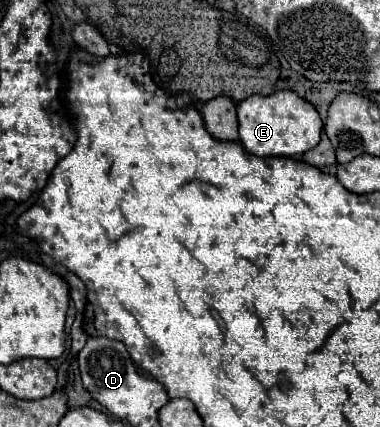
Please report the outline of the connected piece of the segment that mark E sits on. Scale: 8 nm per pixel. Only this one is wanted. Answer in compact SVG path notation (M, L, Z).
M283 89L273 95L255 95L247 97L237 107L239 115L239 139L249 153L257 157L297 157L319 143L323 121L317 109L299 97L291 89Z

